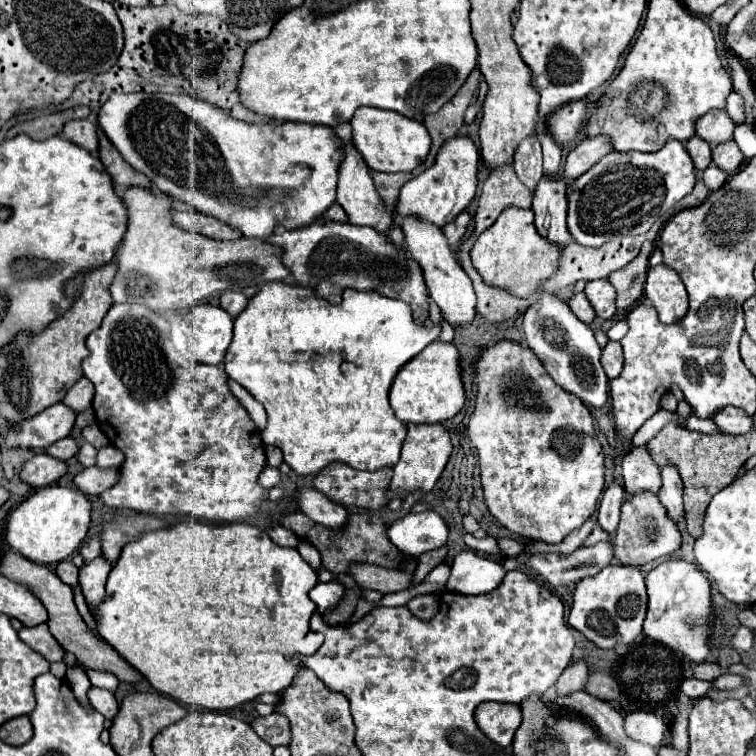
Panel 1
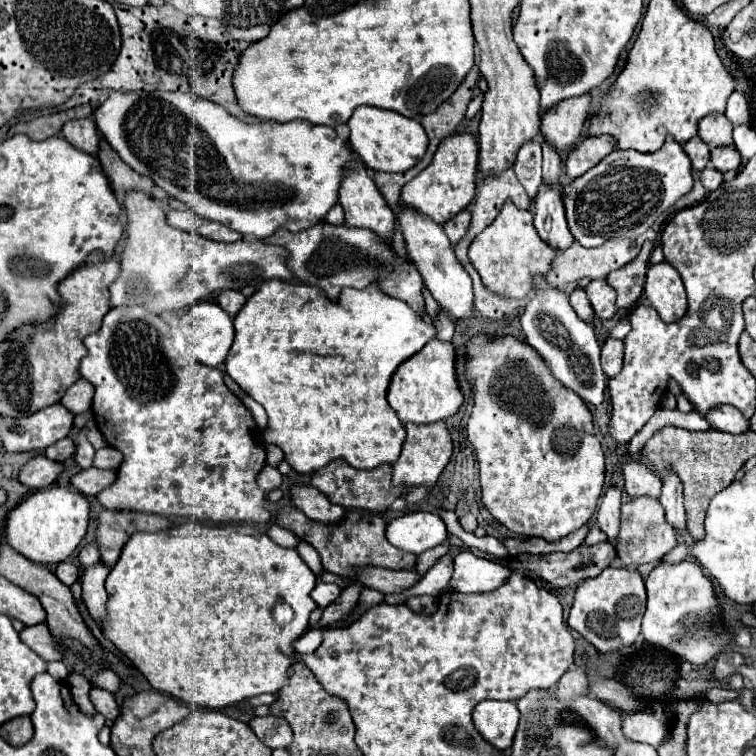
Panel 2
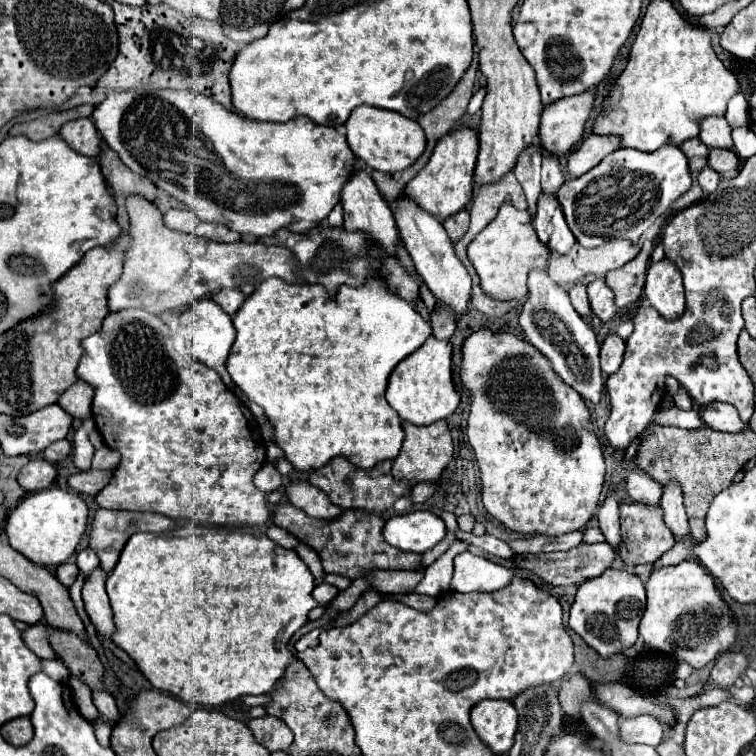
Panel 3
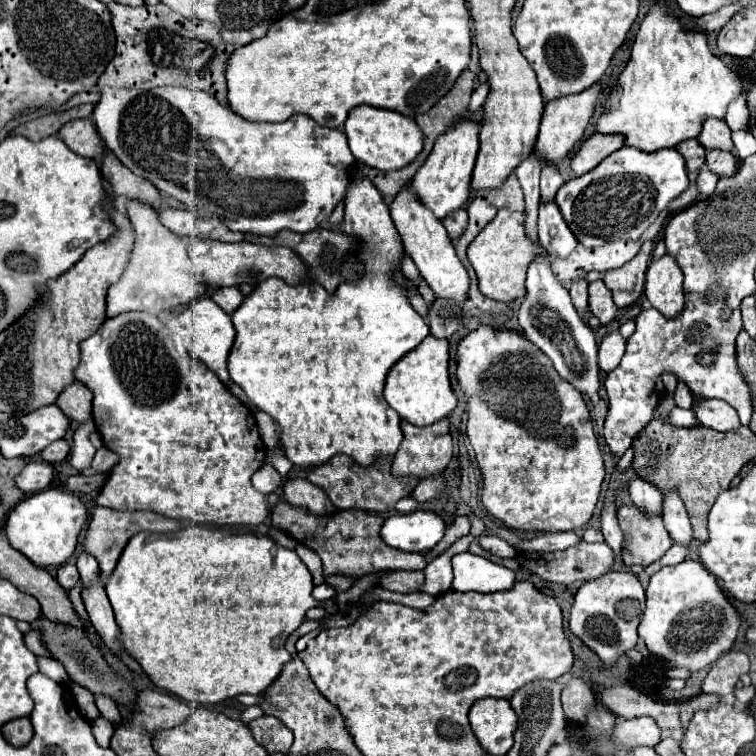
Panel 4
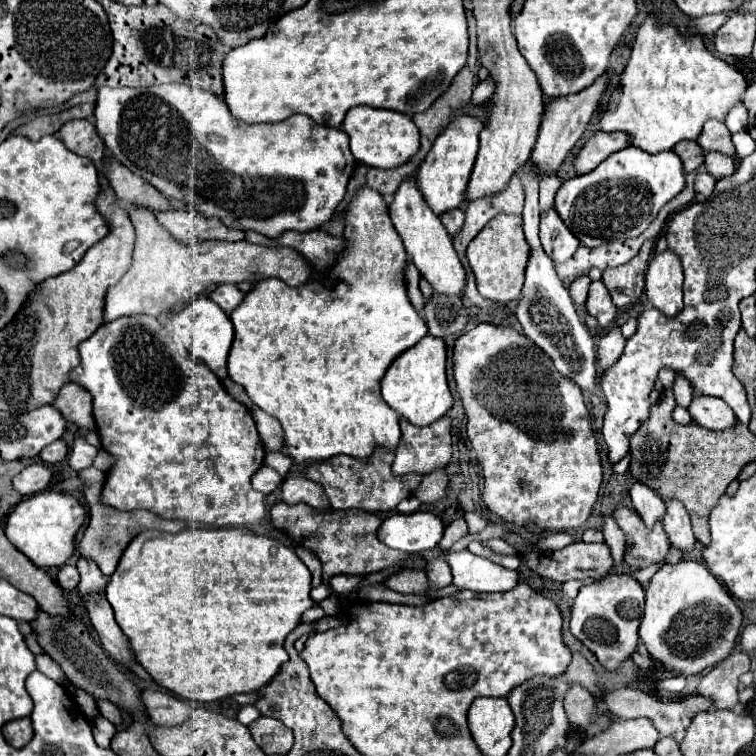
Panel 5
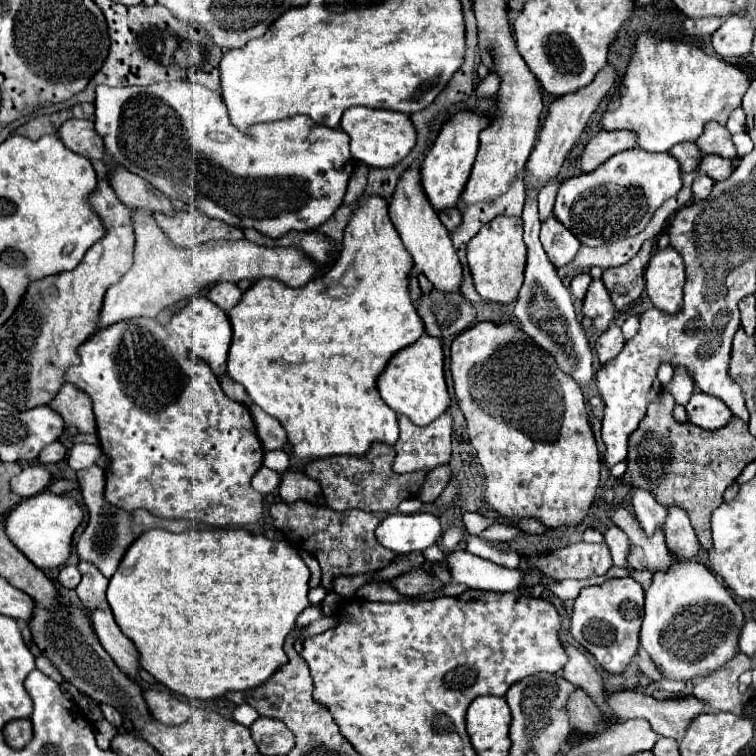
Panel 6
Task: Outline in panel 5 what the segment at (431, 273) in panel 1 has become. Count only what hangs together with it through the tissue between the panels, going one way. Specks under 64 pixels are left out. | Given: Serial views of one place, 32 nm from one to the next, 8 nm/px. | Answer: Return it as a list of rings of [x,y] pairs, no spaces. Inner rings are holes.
[[[412,172],[400,186],[398,192],[394,194],[394,200],[390,204],[390,218],[400,234],[408,256],[412,258],[414,266],[420,270],[420,274],[432,284],[434,292],[438,294],[456,294],[462,296],[464,284],[466,284],[466,274],[464,268],[456,256],[456,250],[452,246],[452,238],[446,232],[444,224],[440,218],[430,210],[428,202],[422,198],[422,192],[418,190],[416,182],[416,172]]]

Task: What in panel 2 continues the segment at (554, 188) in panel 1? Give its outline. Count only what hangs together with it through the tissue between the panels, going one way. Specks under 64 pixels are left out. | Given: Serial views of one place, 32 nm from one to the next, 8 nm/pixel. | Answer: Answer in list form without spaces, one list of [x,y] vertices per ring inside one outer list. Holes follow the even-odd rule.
[[[540,186],[538,198],[534,200],[534,210],[534,228],[538,230],[538,236],[558,252],[568,250],[574,244],[574,236],[566,224],[560,186]]]

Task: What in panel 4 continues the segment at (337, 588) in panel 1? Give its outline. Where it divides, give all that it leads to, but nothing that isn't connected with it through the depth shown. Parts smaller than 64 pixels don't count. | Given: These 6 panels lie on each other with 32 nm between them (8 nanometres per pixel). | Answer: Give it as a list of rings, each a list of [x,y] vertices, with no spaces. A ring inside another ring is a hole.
[[[320,584],[320,586],[316,586],[316,588],[312,590],[312,596],[314,596],[318,602],[324,602],[324,600],[332,598],[334,594],[336,594],[336,590],[334,590],[330,584]]]

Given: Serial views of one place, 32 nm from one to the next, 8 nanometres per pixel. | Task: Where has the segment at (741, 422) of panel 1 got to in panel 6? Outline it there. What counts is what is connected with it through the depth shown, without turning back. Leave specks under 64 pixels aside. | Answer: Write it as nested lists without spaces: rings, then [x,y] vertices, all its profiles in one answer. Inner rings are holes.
[[[692,392],[684,408],[688,414],[688,422],[704,430],[718,430],[732,418],[732,412],[722,400],[702,392]]]

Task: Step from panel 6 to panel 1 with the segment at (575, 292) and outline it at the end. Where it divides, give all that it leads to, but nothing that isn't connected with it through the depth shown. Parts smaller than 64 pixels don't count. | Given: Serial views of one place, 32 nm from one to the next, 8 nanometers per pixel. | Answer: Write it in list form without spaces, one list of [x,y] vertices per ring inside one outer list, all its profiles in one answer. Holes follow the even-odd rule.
[[[584,292],[572,294],[570,300],[568,300],[568,304],[570,304],[572,312],[574,312],[582,322],[586,322],[586,324],[592,324],[592,322],[594,322],[596,314],[594,314],[594,310],[592,310],[592,306],[590,306],[590,302],[588,302],[588,298],[586,298]]]

